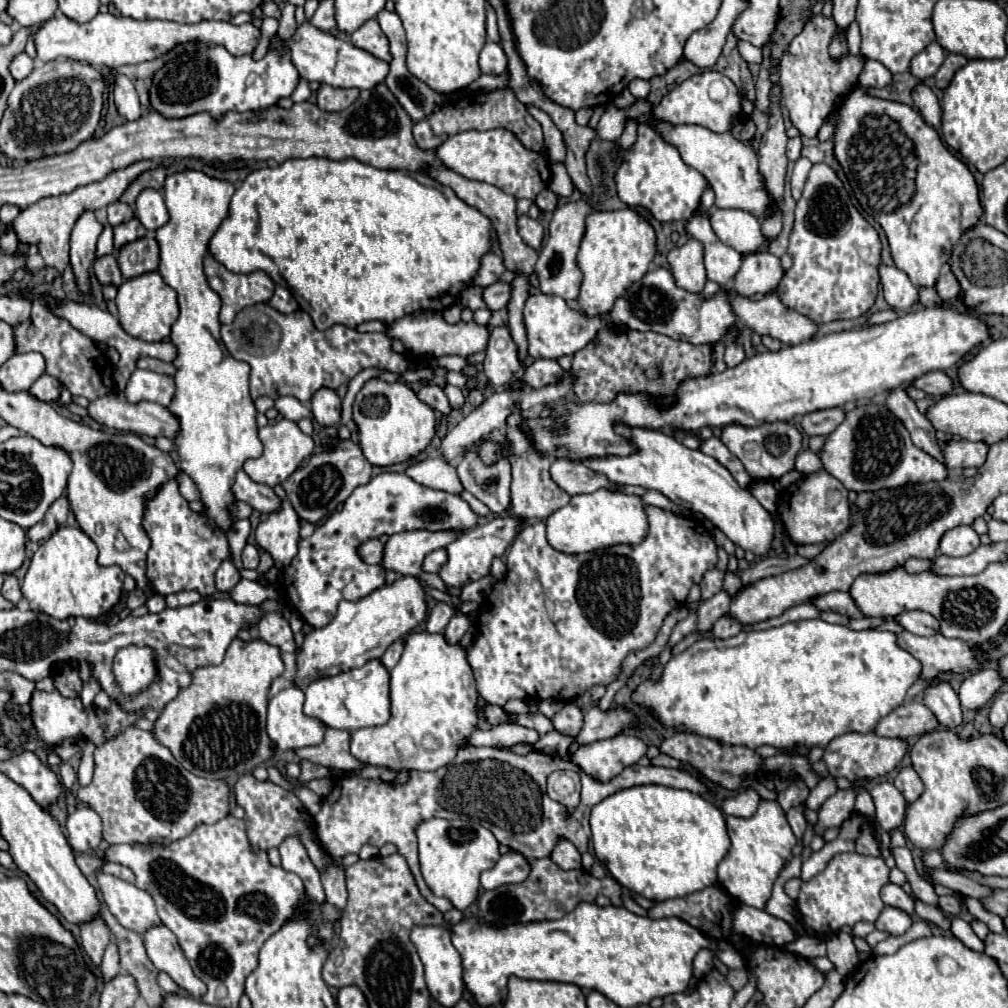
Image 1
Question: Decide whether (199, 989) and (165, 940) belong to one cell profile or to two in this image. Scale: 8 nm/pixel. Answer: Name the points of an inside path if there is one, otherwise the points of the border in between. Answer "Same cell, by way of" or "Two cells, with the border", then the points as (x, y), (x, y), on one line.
Same cell, by way of (176, 968)

